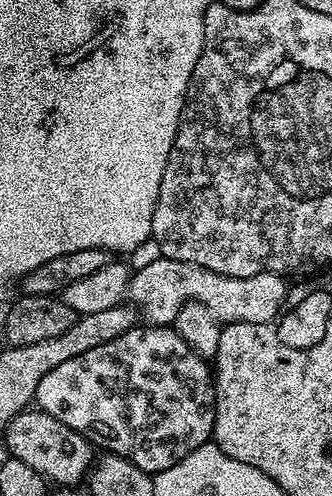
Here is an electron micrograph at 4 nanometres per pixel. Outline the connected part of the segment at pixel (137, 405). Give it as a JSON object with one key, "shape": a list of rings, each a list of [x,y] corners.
{"shape":[[[136,326],[101,346],[93,346],[91,350],[85,350],[83,354],[69,358],[69,362],[61,362],[61,366],[49,370],[49,374],[41,378],[35,391],[34,403],[53,418],[65,422],[65,426],[84,433],[96,449],[103,448],[99,450],[112,456],[123,456],[126,460],[131,460],[133,466],[152,474],[169,470],[169,466],[181,462],[193,450],[202,449],[206,445],[204,444],[206,440],[212,439],[215,431],[215,386],[212,369],[208,361],[195,353],[189,346],[189,342],[185,342],[185,338],[177,335],[174,327],[171,326]]]}

